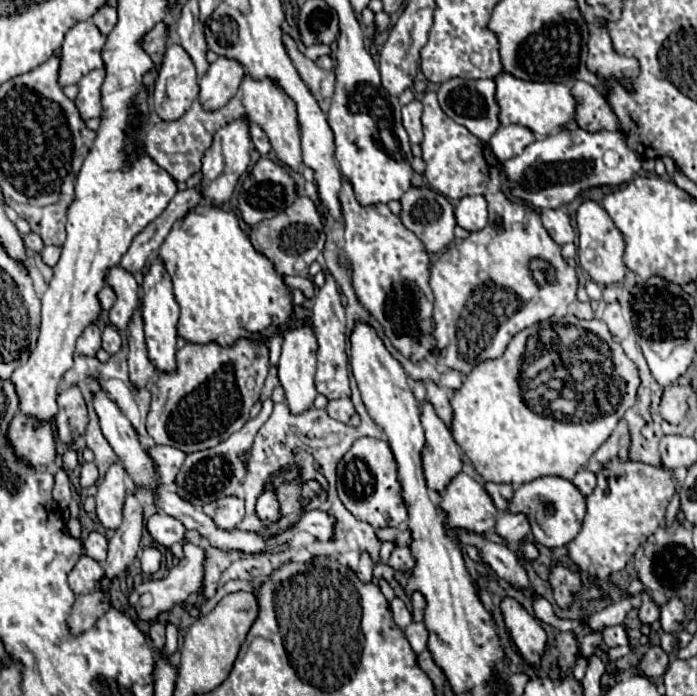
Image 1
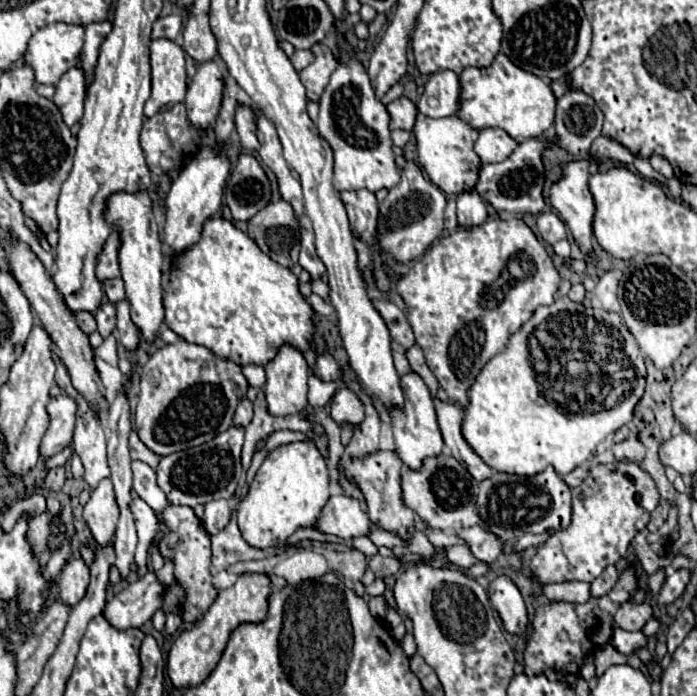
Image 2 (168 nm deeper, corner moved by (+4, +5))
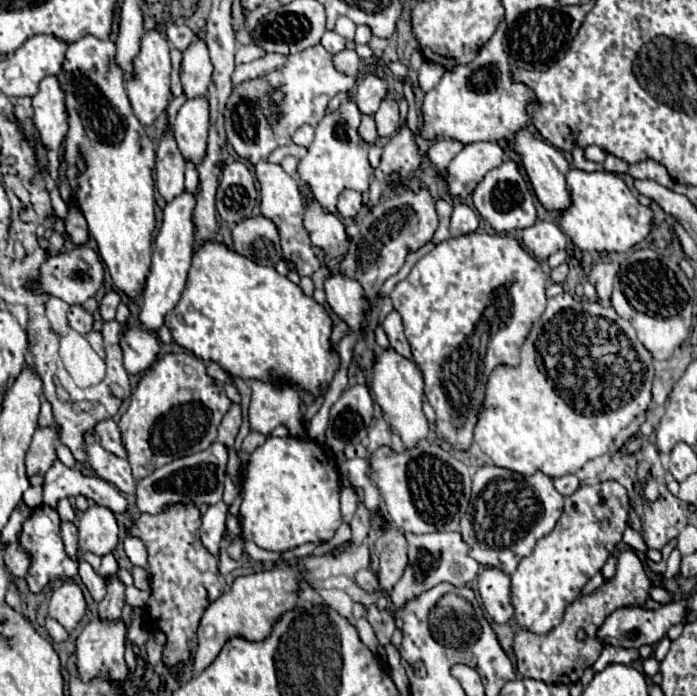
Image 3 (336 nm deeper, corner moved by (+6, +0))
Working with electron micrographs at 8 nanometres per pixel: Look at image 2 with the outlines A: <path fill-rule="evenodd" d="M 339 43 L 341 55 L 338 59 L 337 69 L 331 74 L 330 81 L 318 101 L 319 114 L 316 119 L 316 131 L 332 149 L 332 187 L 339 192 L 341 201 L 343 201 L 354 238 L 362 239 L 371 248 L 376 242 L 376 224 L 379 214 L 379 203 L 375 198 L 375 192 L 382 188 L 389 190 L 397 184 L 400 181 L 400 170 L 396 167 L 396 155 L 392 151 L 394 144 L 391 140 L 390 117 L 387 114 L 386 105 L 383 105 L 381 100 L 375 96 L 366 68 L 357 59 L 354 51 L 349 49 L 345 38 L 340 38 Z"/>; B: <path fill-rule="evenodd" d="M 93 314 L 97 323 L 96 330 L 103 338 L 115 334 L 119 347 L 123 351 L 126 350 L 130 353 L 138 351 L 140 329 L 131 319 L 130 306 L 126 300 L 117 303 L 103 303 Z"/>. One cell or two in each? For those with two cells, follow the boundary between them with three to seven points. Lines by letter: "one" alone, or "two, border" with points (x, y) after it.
A: two, border (339, 192), (341, 190), (363, 188), (370, 190), (374, 194)
B: two, border (114, 303), (115, 318), (115, 333)

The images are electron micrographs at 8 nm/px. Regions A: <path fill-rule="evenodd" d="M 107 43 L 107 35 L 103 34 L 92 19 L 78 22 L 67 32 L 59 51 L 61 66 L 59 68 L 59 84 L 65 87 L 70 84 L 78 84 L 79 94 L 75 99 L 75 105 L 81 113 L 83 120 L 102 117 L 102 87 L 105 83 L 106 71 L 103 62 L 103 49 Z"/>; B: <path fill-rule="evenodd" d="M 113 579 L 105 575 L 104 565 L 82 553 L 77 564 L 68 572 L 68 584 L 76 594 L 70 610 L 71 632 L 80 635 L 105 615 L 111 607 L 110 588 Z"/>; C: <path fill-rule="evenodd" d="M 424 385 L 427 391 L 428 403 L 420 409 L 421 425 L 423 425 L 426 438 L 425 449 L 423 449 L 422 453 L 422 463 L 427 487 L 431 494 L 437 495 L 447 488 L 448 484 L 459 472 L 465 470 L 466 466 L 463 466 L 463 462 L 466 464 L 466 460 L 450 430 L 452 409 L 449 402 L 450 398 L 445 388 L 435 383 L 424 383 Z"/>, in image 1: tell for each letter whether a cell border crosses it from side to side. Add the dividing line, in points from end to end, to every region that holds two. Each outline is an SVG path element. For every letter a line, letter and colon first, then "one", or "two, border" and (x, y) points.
A: two, border (104, 67), (89, 71), (78, 83)
B: two, border (104, 574), (90, 591), (76, 596)
C: two, border (428, 403), (437, 415), (449, 427)

